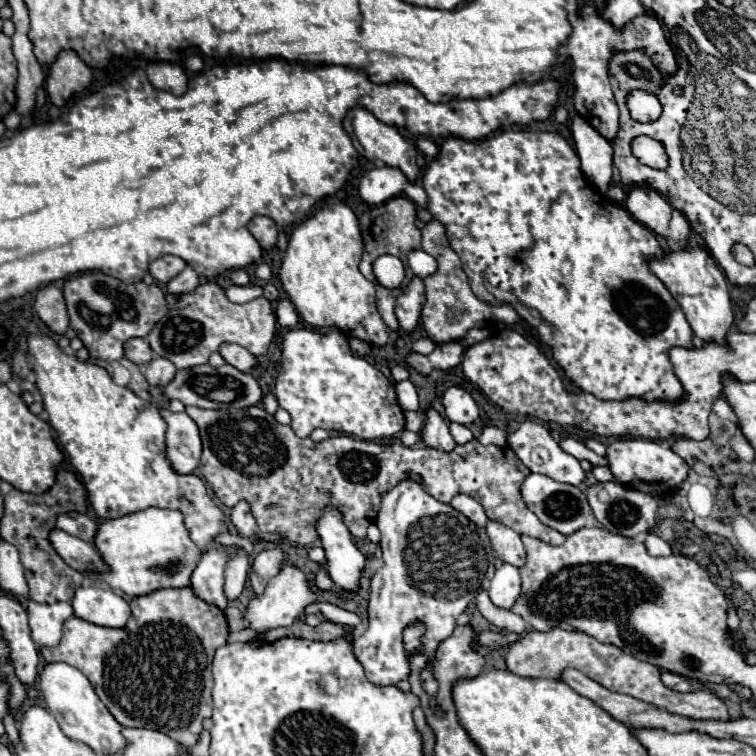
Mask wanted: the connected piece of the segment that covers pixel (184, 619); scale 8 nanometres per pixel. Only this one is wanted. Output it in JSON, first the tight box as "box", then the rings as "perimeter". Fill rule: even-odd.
{"box":[40,588,228,748],"perimeter":[[[164,588],[164,590],[156,590],[152,594],[146,594],[146,596],[136,596],[134,598],[134,606],[146,606],[146,624],[144,626],[124,626],[120,630],[116,628],[104,628],[104,626],[96,626],[96,624],[90,624],[90,622],[84,622],[76,616],[68,618],[64,622],[64,636],[62,636],[62,642],[56,646],[56,648],[40,648],[42,656],[46,662],[66,662],[74,668],[78,668],[88,680],[90,684],[94,686],[98,698],[104,702],[104,706],[110,710],[110,714],[122,724],[122,726],[132,726],[132,728],[152,728],[152,730],[160,730],[164,732],[166,736],[170,736],[172,740],[176,740],[180,746],[184,748],[190,748],[198,742],[200,738],[200,732],[202,732],[202,722],[204,718],[210,718],[212,716],[212,658],[214,658],[214,652],[226,644],[226,636],[228,636],[228,622],[226,622],[226,616],[220,608],[212,606],[212,604],[206,604],[204,600],[200,600],[198,596],[194,596],[192,588]]]}

